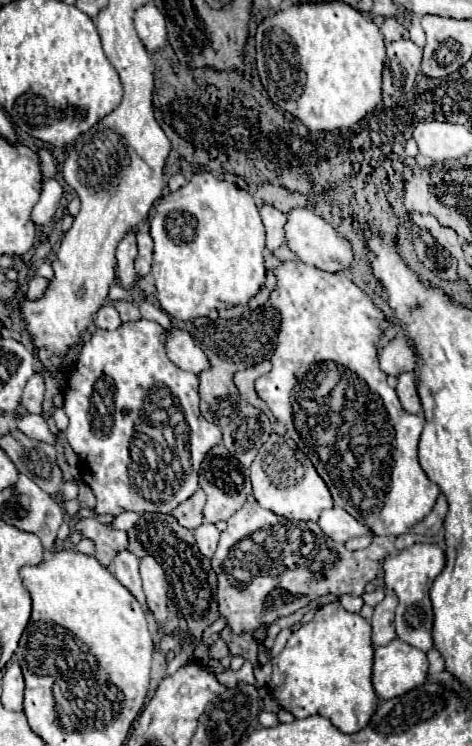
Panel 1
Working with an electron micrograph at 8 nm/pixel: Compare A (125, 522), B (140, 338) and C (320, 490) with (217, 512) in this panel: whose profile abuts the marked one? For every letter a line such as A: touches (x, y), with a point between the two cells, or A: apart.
A: apart
B: touches (202, 460)
C: touches (250, 482)

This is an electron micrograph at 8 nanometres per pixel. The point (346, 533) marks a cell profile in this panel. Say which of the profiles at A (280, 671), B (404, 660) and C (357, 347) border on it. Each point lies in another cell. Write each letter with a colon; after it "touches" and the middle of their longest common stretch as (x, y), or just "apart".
A: apart
B: apart
C: touches (355, 518)

